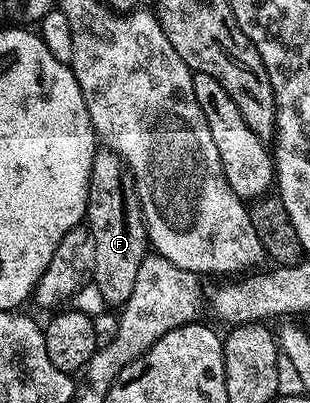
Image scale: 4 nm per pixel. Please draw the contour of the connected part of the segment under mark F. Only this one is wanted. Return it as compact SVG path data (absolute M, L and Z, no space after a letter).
M108 149L98 150L97 156L93 159L93 168L89 178L87 228L95 241L95 271L92 282L99 289L99 293L103 293L106 308L120 309L131 297L131 289L135 289L135 277L139 274L139 265L143 265L151 244L149 236L145 233L141 198L137 195L137 185L133 182L133 174L129 172L121 156Z

